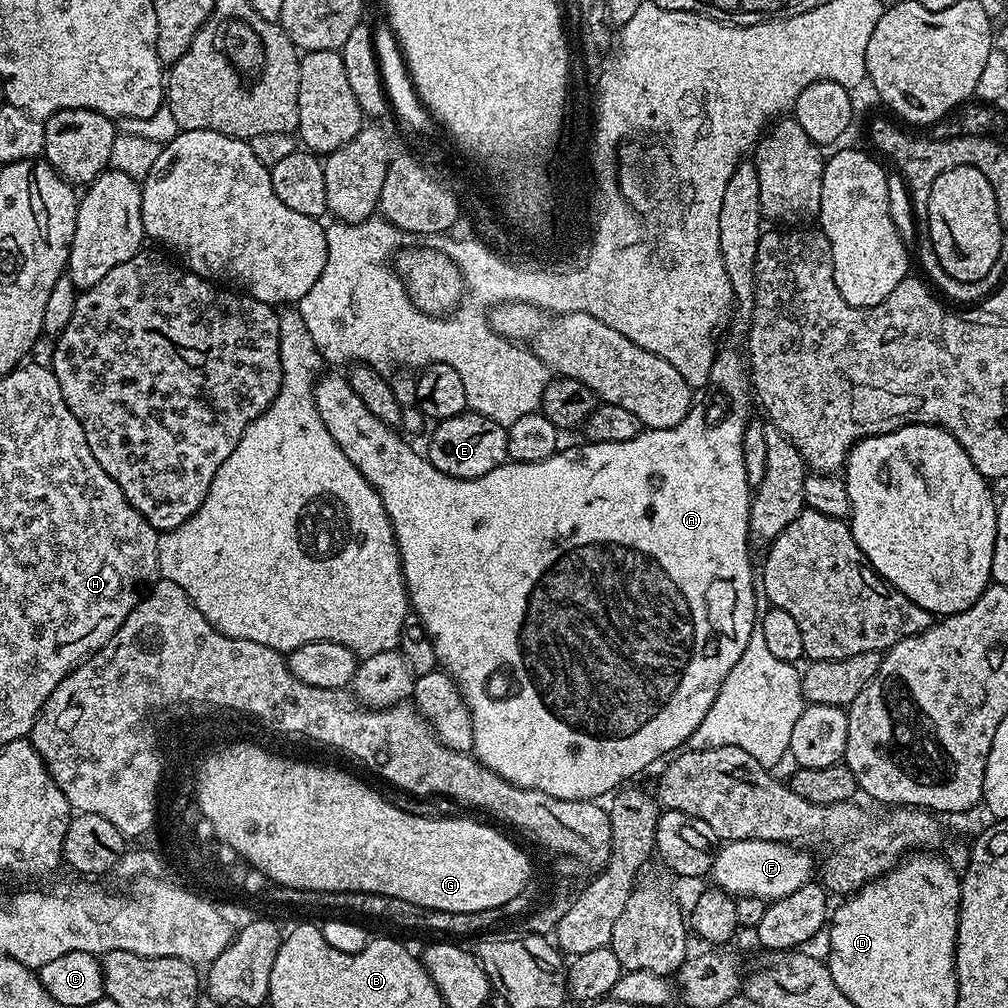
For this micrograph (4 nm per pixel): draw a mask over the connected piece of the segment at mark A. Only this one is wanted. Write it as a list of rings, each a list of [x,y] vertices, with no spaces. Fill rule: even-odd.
[[[724,347],[717,351],[710,370],[710,383],[706,391],[701,395],[705,396],[701,400],[699,397],[693,403],[692,409],[686,414],[686,418],[682,418],[682,422],[678,422],[678,426],[642,430],[634,438],[630,438],[630,442],[598,442],[597,444],[584,442],[581,443],[581,448],[561,447],[553,456],[546,458],[542,462],[526,462],[525,464],[505,462],[499,464],[494,470],[490,470],[473,480],[463,480],[462,478],[442,474],[442,470],[438,470],[429,462],[427,455],[420,453],[419,456],[396,433],[399,431],[393,425],[374,418],[374,414],[370,414],[370,410],[366,410],[366,406],[362,406],[362,398],[358,398],[358,394],[354,394],[354,390],[349,386],[347,379],[343,375],[324,376],[321,380],[319,377],[314,384],[314,395],[316,397],[316,409],[322,418],[322,422],[326,422],[326,430],[330,430],[330,438],[334,438],[334,442],[338,442],[342,454],[346,454],[346,458],[350,458],[350,462],[354,462],[354,466],[358,466],[362,478],[366,478],[366,482],[370,482],[370,486],[382,498],[382,506],[386,506],[386,514],[392,523],[394,538],[400,551],[400,565],[404,571],[404,585],[408,591],[408,603],[415,619],[423,624],[424,629],[428,631],[428,637],[432,639],[432,645],[436,651],[437,665],[447,672],[453,682],[460,688],[460,696],[464,699],[464,705],[466,705],[468,712],[472,716],[472,729],[474,730],[472,752],[480,763],[485,764],[491,772],[497,772],[502,779],[508,780],[519,788],[542,790],[554,798],[596,800],[601,798],[600,796],[606,795],[605,797],[607,797],[609,794],[615,793],[621,785],[631,781],[628,780],[631,776],[636,776],[639,772],[646,771],[655,760],[661,759],[660,761],[663,761],[669,754],[675,753],[687,745],[691,735],[694,734],[694,730],[697,730],[698,724],[702,722],[702,718],[706,716],[706,712],[712,706],[723,680],[733,669],[734,664],[738,662],[738,658],[742,656],[742,652],[750,640],[752,630],[758,625],[754,588],[752,586],[754,579],[752,556],[748,553],[748,544],[750,545],[748,515],[750,514],[752,498],[748,479],[746,478],[746,466],[742,462],[742,438],[750,423],[748,407],[754,404],[754,396],[750,391],[750,369],[741,353],[739,356],[734,349]]]

